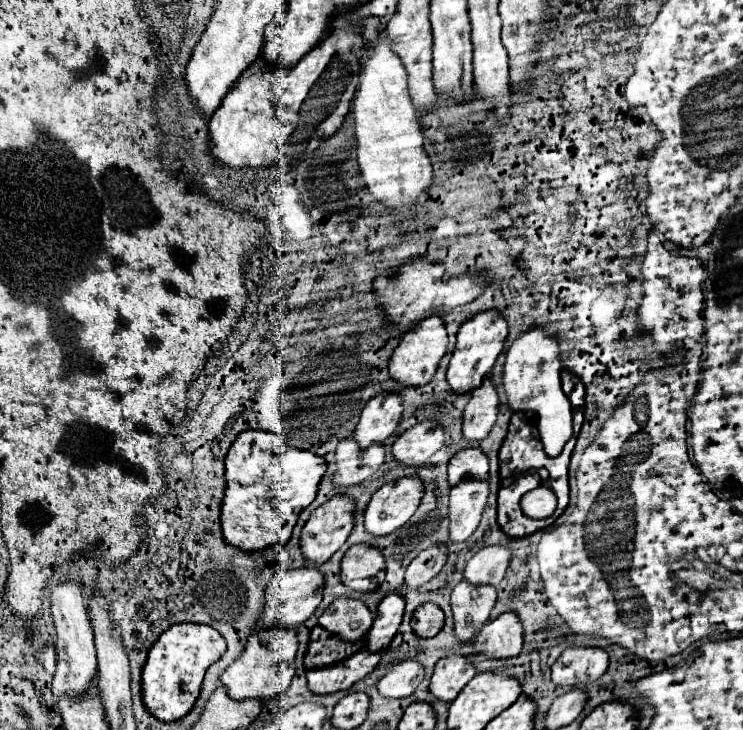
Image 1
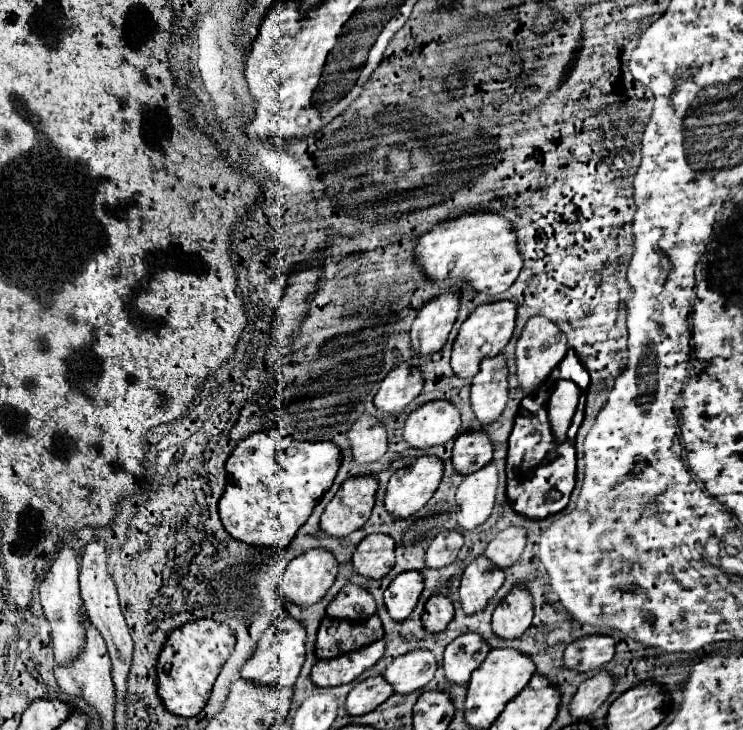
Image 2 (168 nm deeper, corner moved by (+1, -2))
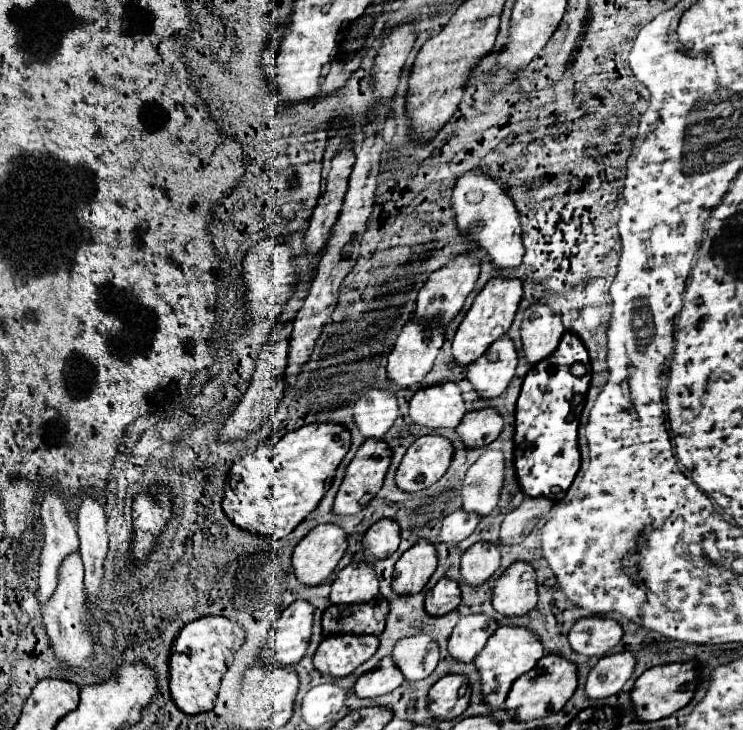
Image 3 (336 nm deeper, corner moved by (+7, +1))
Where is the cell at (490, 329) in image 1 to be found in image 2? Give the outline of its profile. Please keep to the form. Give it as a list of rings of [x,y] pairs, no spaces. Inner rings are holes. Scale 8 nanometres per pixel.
[[[499,300],[499,302],[487,302],[479,304],[475,312],[461,324],[457,340],[453,344],[451,354],[451,368],[455,370],[457,378],[473,378],[479,372],[479,362],[487,356],[497,356],[509,342],[517,318],[517,306],[511,300]]]

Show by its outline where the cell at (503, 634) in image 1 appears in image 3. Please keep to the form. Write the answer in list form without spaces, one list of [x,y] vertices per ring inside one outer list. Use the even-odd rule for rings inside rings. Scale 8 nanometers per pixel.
[[[513,563],[493,587],[493,609],[505,617],[521,617],[537,605],[537,583],[531,565]]]

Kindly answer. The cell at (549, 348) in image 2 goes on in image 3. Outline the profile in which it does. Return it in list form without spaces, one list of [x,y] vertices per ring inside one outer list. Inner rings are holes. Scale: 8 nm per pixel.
[[[533,303],[525,311],[525,317],[521,323],[523,357],[527,359],[527,363],[537,365],[545,357],[549,357],[557,349],[563,333],[565,329],[561,321],[553,315],[553,311],[539,303]]]

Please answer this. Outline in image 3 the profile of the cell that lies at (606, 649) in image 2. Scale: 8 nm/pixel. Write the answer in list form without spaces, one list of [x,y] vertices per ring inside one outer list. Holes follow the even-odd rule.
[[[587,617],[573,625],[569,631],[569,643],[575,653],[593,657],[593,655],[605,655],[609,649],[613,649],[621,641],[623,629],[613,619],[597,619]]]

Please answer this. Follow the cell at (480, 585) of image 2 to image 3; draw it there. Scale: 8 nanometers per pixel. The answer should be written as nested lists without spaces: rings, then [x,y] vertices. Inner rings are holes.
[[[479,541],[471,545],[461,557],[461,577],[471,587],[481,587],[499,567],[499,549],[495,543]]]

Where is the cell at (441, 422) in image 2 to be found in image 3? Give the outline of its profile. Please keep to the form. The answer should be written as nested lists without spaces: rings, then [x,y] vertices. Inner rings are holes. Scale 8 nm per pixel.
[[[451,381],[421,387],[409,401],[409,417],[419,427],[455,429],[465,413],[461,391]]]

